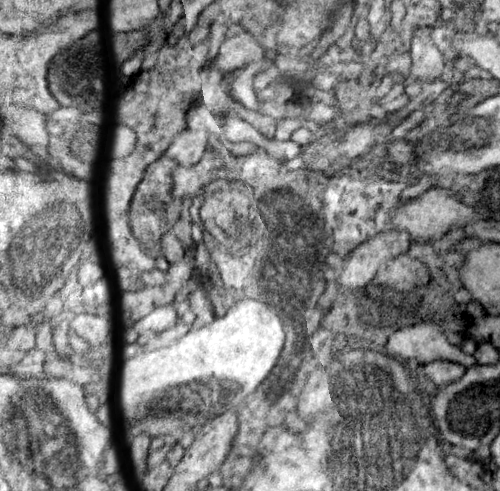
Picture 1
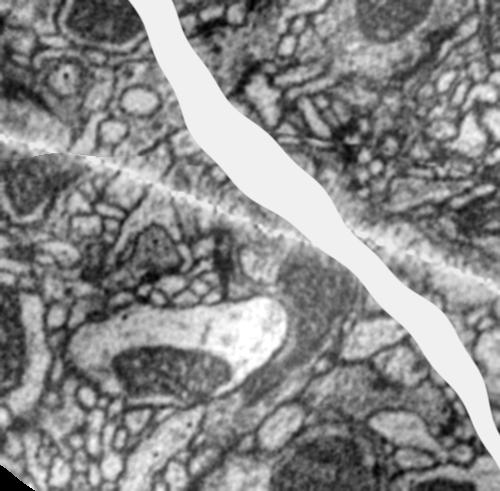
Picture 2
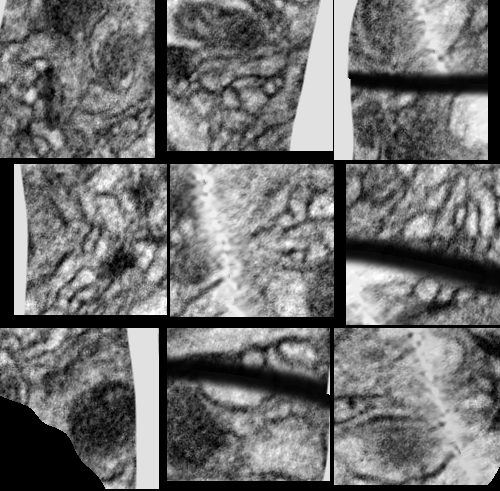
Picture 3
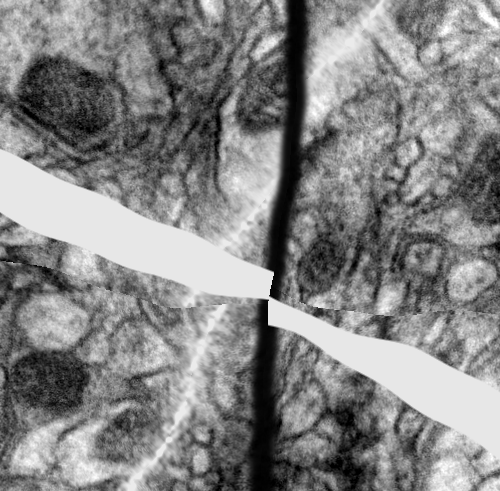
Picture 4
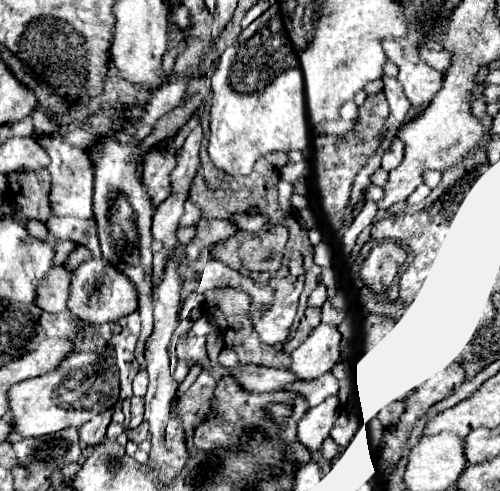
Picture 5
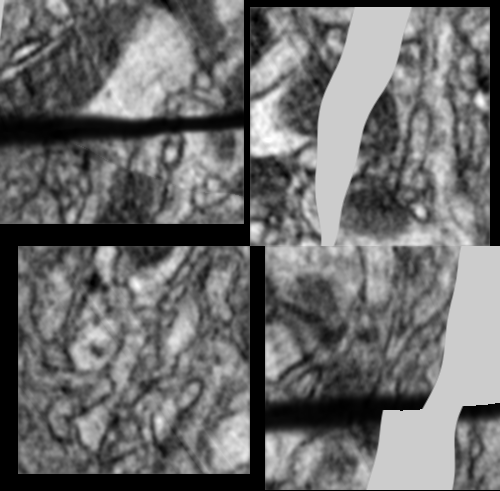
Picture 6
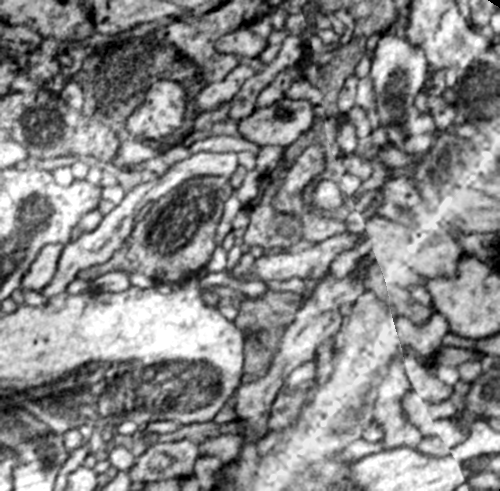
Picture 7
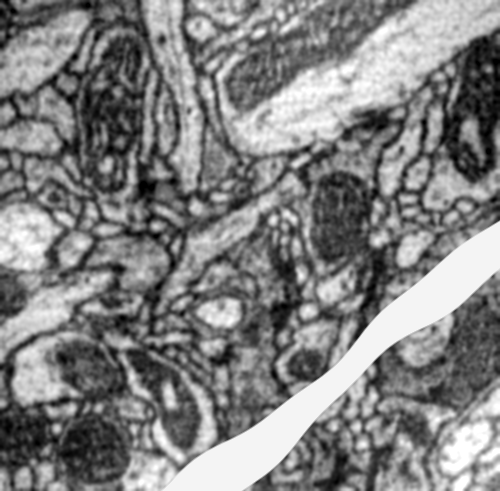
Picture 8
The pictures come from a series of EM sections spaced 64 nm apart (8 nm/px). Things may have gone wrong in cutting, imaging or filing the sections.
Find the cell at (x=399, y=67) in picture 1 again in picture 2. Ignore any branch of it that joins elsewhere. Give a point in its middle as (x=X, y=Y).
(x=441, y=129)

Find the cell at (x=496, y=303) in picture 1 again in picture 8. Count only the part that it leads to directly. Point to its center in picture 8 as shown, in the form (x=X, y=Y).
(x=18, y=236)

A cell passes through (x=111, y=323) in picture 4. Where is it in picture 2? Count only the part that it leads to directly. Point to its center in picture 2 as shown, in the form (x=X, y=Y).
(x=473, y=316)

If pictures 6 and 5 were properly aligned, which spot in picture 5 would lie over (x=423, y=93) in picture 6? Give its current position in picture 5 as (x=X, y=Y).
(x=143, y=356)

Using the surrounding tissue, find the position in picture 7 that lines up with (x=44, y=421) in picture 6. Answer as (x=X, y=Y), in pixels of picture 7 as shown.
(x=355, y=36)

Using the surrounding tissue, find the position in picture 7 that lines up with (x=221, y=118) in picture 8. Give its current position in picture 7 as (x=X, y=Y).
(x=232, y=371)

